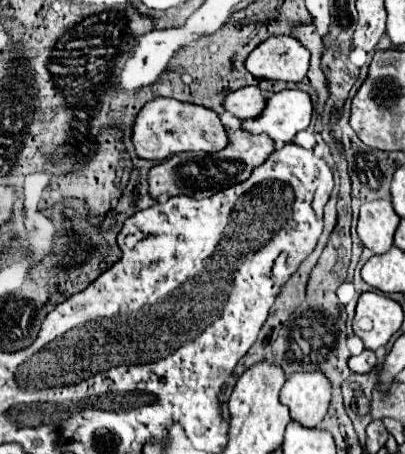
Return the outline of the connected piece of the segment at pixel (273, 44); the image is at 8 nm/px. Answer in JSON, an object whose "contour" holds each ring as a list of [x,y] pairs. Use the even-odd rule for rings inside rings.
{"contour":[[[273,35],[249,53],[245,67],[259,79],[299,83],[309,69],[309,51],[295,37]]]}

